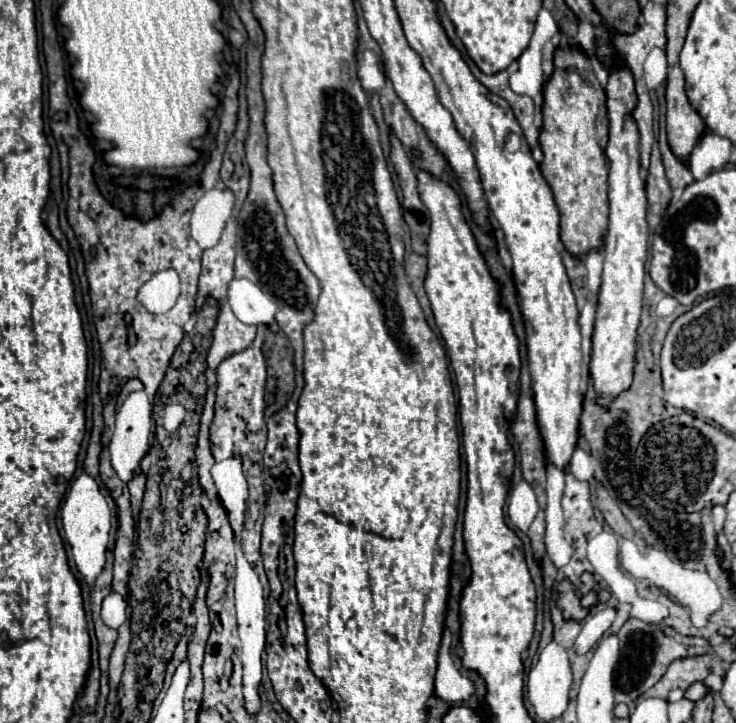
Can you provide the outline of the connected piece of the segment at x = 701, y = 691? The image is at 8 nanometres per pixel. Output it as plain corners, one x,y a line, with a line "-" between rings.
694,682
688,690
686,690
686,698
688,700
692,700
692,702
698,702
698,700
702,700
704,696
706,696
706,686
702,684
702,682

